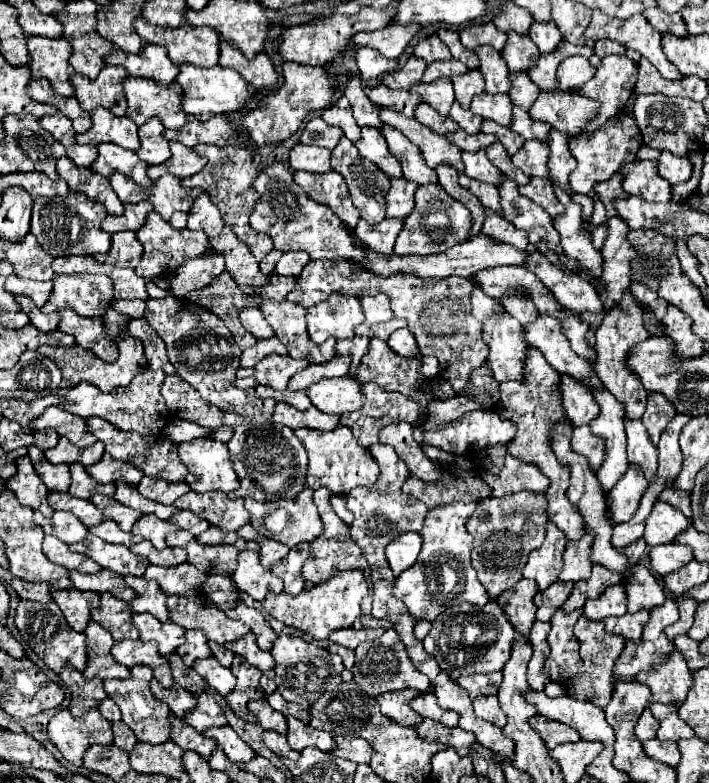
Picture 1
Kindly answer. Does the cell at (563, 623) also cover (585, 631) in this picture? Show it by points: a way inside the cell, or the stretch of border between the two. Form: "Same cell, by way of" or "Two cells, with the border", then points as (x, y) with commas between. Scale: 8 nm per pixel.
Two cells, with the border (564, 684), (578, 672), (581, 664), (579, 642), (573, 629), (576, 622), (583, 615)

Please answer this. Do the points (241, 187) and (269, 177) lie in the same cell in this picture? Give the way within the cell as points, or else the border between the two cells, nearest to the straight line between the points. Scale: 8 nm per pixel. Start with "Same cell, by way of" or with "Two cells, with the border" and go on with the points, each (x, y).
Two cells, with the border (260, 168), (258, 177), (252, 184), (257, 195), (259, 195), (259, 200), (254, 204), (249, 221), (250, 226), (256, 232), (265, 232), (270, 235)

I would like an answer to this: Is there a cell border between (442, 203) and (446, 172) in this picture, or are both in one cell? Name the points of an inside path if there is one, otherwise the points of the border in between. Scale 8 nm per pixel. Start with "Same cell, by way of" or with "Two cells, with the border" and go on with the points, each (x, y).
Two cells, with the border (437, 183), (440, 184), (440, 186), (444, 188), (444, 190), (450, 196), (452, 196), (452, 198), (459, 200), (471, 212), (471, 237)

